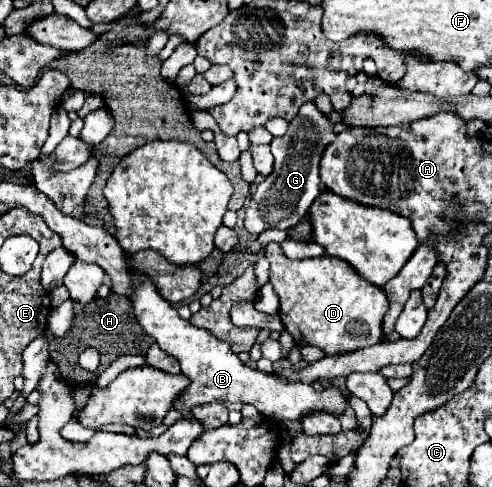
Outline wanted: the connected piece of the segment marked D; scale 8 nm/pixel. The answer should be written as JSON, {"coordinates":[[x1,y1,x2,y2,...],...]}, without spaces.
{"coordinates":[[269,243,265,257,271,263,269,283,281,301,279,317,299,347,317,345,327,355,337,355,383,341,381,323,389,311,387,295,361,279,345,261,329,255,293,261,281,253,279,243]]}

